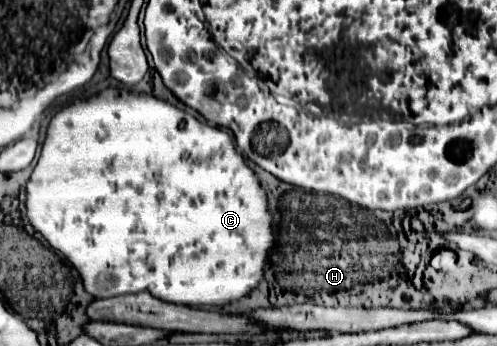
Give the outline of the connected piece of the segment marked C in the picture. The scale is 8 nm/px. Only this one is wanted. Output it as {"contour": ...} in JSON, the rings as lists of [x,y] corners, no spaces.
{"contour":[[[112,87],[88,99],[74,99],[68,107],[62,107],[52,117],[46,129],[46,139],[42,143],[40,159],[26,183],[24,205],[26,205],[26,217],[30,225],[48,241],[48,245],[56,253],[62,253],[66,261],[80,273],[86,293],[90,293],[94,299],[150,291],[156,299],[166,301],[166,303],[190,305],[190,307],[192,305],[222,307],[226,303],[232,303],[250,295],[260,285],[260,281],[264,279],[264,267],[268,263],[270,251],[276,245],[274,215],[268,207],[266,191],[260,179],[256,177],[254,169],[250,169],[244,157],[236,151],[228,131],[218,129],[206,121],[200,121],[194,115],[180,111],[178,107],[174,107],[172,103],[164,99],[156,99],[154,95],[112,89]]]}

